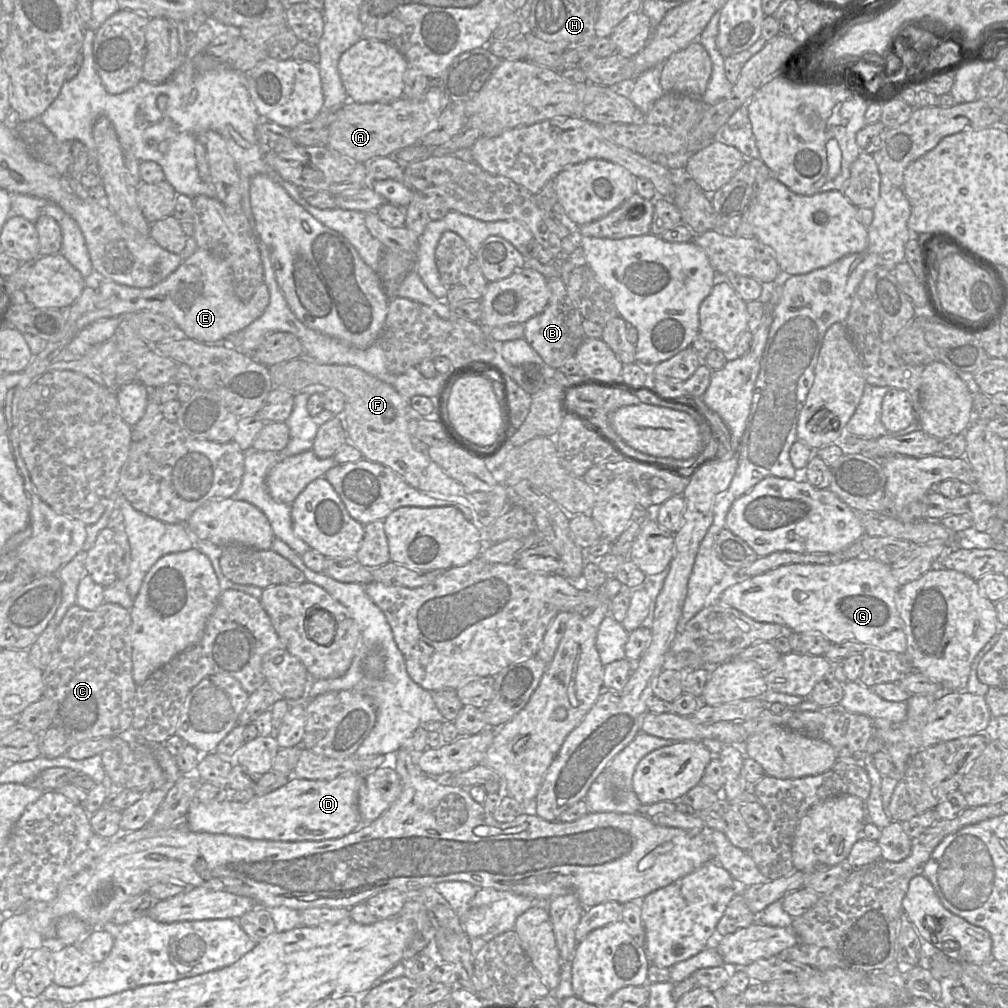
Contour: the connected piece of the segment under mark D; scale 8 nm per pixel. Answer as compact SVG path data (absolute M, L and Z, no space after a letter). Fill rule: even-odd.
M346 772L331 781L291 777L282 787L248 802L231 799L203 803L194 800L185 817L192 832L227 834L283 842L322 841L344 837L361 825L358 792L363 775Z

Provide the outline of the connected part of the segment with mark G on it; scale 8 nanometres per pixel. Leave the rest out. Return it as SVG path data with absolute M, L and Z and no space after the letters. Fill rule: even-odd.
M867 556L846 559L832 564L786 564L765 573L755 575L725 589L719 601L729 605L755 621L765 623L777 623L785 626L788 630L797 633L820 633L831 643L839 643L847 640L856 641L866 646L872 646L884 651L906 652L906 636L902 629L902 620L896 607L896 594L900 585L891 573L890 565L884 564Z

